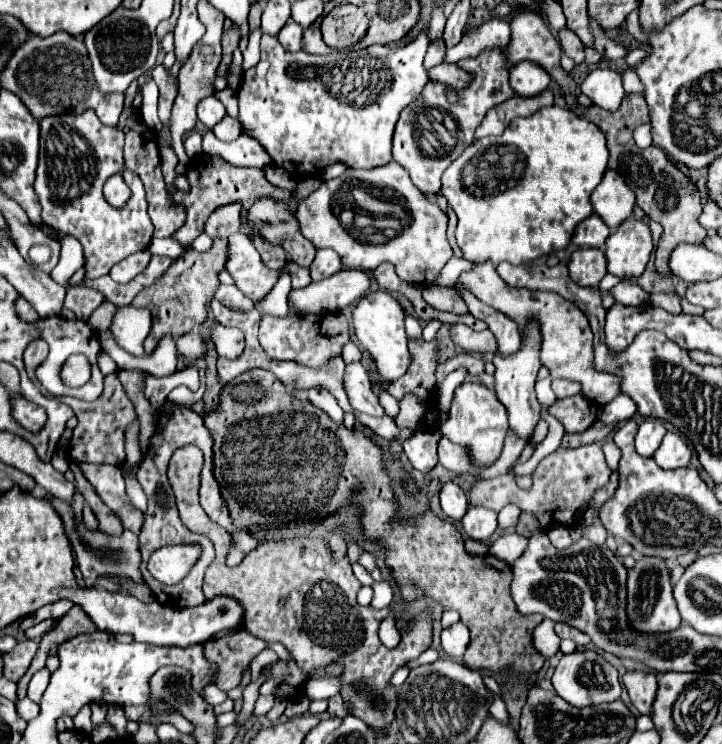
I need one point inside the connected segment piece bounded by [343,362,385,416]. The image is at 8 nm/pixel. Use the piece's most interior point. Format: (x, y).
(357, 385)

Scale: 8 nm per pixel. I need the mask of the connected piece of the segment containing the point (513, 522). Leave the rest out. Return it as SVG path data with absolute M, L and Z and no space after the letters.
M507 504L507 506L499 512L499 528L501 528L501 530L507 530L507 528L517 526L519 514L521 514L521 510L519 510L515 504Z

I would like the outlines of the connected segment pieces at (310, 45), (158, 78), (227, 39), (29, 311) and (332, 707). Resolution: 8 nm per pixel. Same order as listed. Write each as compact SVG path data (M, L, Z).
M319 20L311 24L311 28L307 28L303 32L303 48L309 54L327 54L329 46L321 40L321 32L319 32Z
M163 64L153 68L151 78L159 86L159 118L161 118L163 126L167 126L169 116L171 116L171 108L173 108L173 102L175 102L175 96L177 96L177 78L167 74Z
M235 26L223 36L223 62L217 70L217 76L225 76L227 66L231 64L231 52L235 50L235 46L239 44L239 32L235 32Z
M19 298L19 304L17 304L17 312L19 316L23 316L27 322L33 322L33 320L39 320L39 314L33 310L33 306L25 300L25 298Z
M339 694L333 696L333 698L329 698L327 702L329 702L329 706L327 706L327 714L331 714L331 716L345 716L345 714L347 714L347 710L345 710L345 702L343 702L343 698L341 698Z

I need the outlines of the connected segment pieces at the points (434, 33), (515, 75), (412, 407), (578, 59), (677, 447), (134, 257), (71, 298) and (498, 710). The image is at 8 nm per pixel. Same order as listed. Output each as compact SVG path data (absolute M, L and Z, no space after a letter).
M435 6L435 10L433 10L433 18L431 18L431 22L429 22L429 32L427 32L431 44L437 42L437 40L443 36L445 20L447 20L447 18L445 18L445 14L443 14L443 8L441 8L441 6Z
M515 64L509 70L509 84L517 96L537 96L551 84L551 76L535 64Z
M405 396L401 402L399 402L399 416L395 418L395 422L399 426L407 426L407 428L413 428L417 430L421 426L421 418L423 418L423 408L419 408L415 396Z
M563 28L559 34L559 44L561 48L565 50L565 54L575 62L575 64L581 64L583 58L585 58L585 46L583 42L579 40L579 36L575 36L575 32L571 32L569 28Z
M667 432L667 436L663 438L663 444L659 446L659 450L653 454L653 458L657 460L657 464L665 470L675 470L675 468L683 468L689 466L691 460L691 450L689 446L673 432Z
M143 250L143 252L135 252L131 256L127 256L125 260L121 260L119 264L115 264L109 272L109 276L119 282L119 284L125 284L129 280L133 280L139 272L143 272L143 268L147 266L151 258L151 252L149 250Z
M75 286L67 290L67 296L65 296L65 308L73 310L79 320L87 320L103 302L105 302L105 296L101 292L89 290L83 286Z
M495 696L495 700L493 700L493 704L491 704L491 716L495 718L495 720L501 720L501 722L509 722L507 718L509 718L509 712L507 712L507 706L505 706L505 702L499 698L499 696Z

